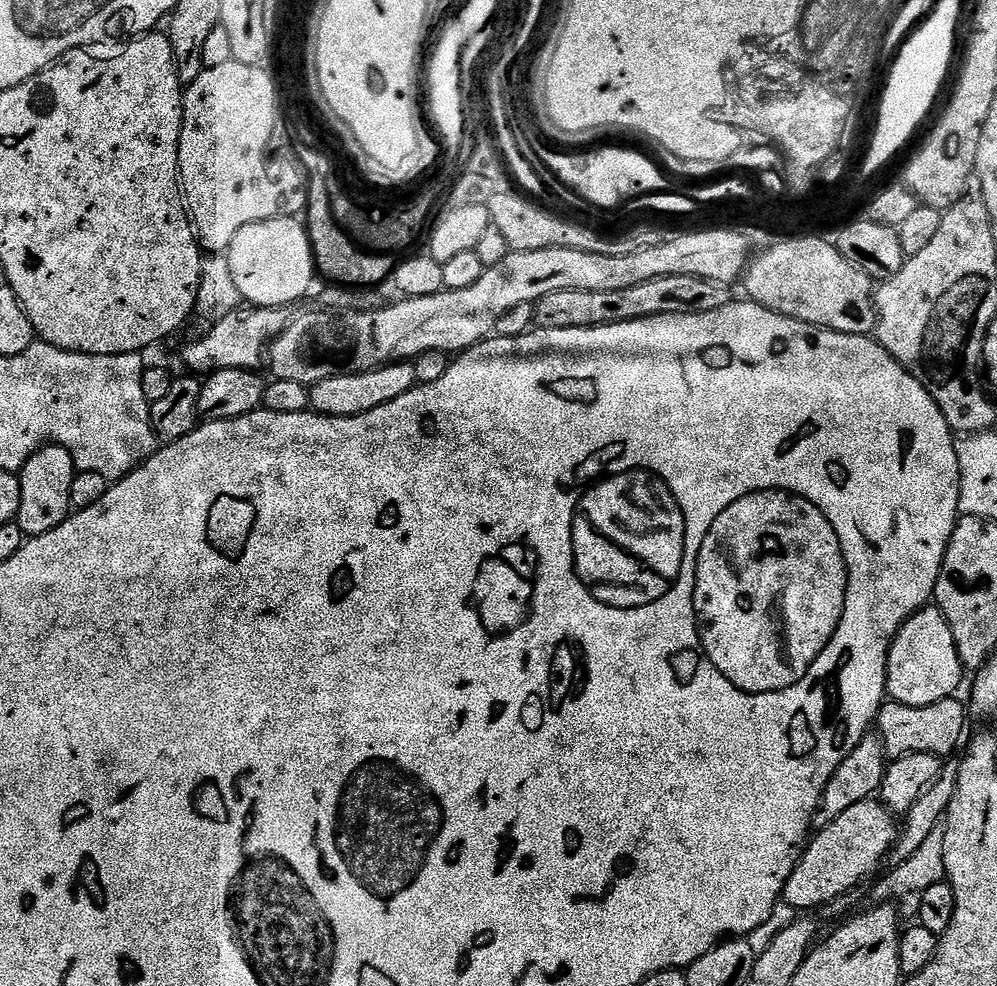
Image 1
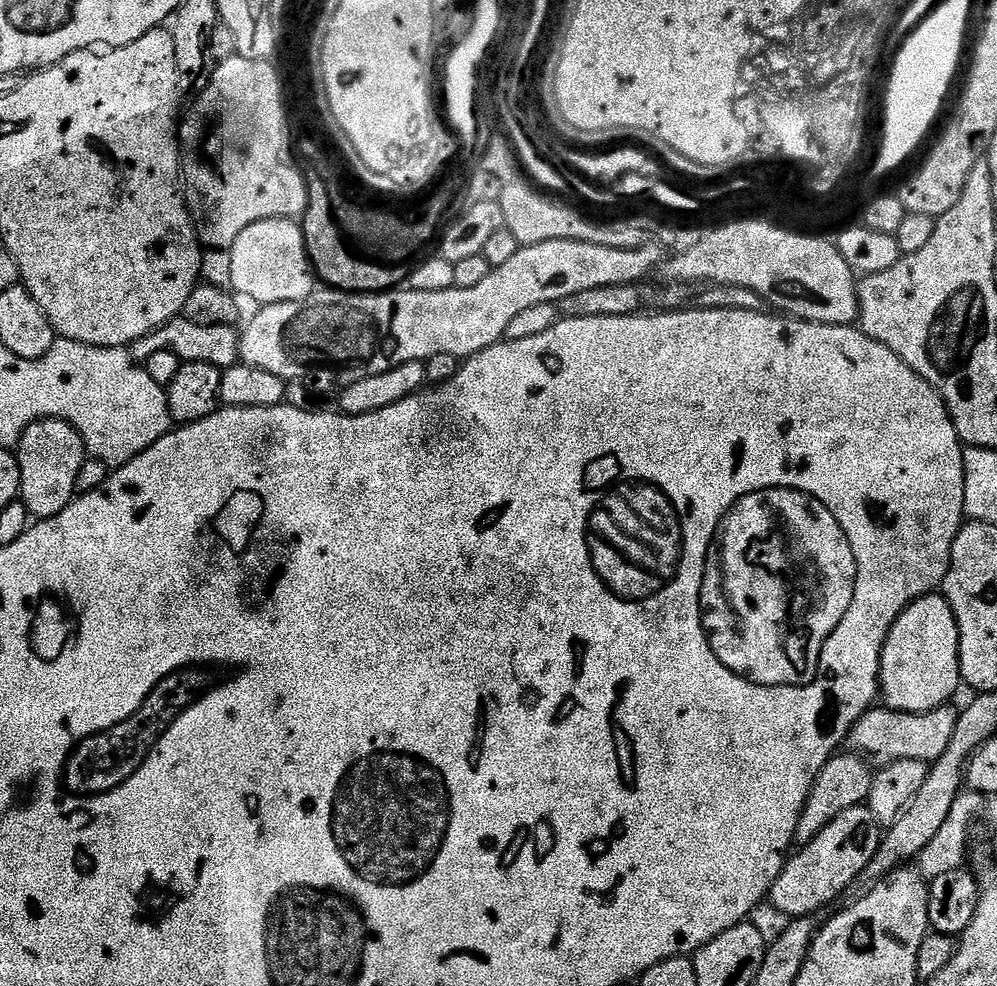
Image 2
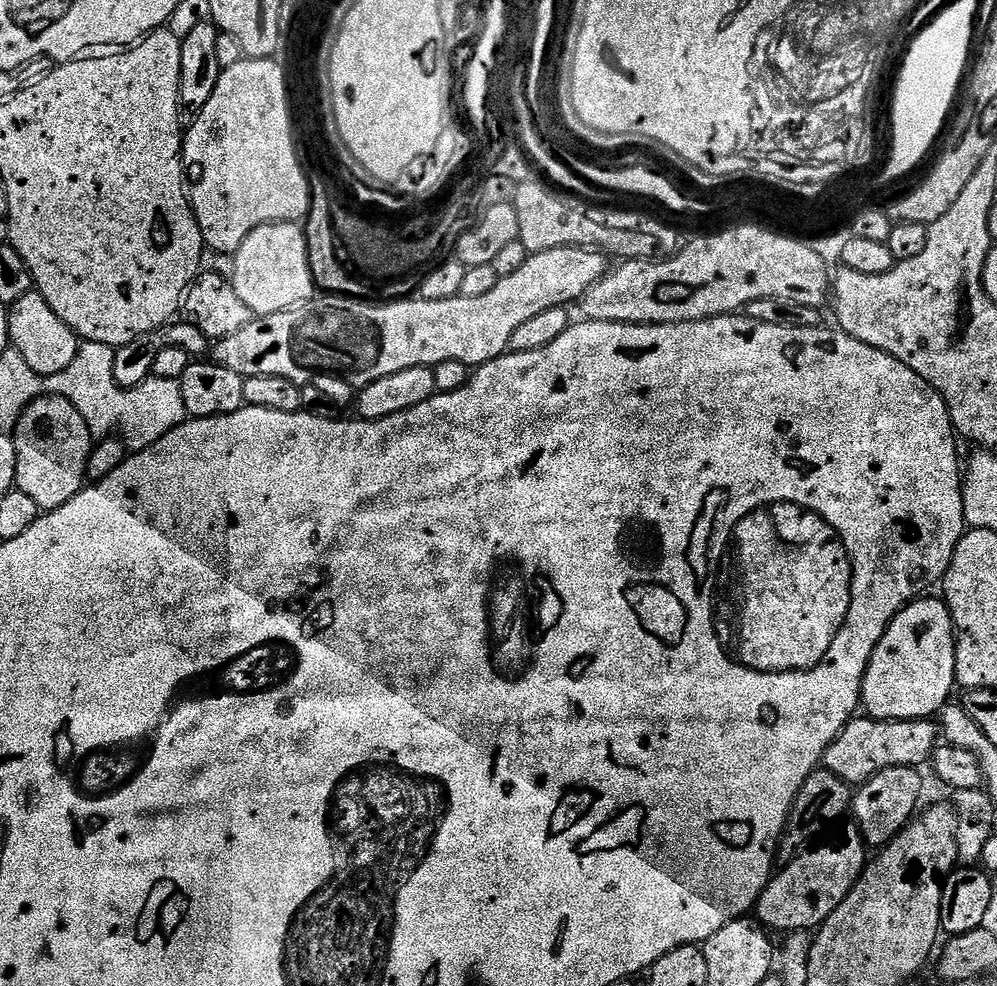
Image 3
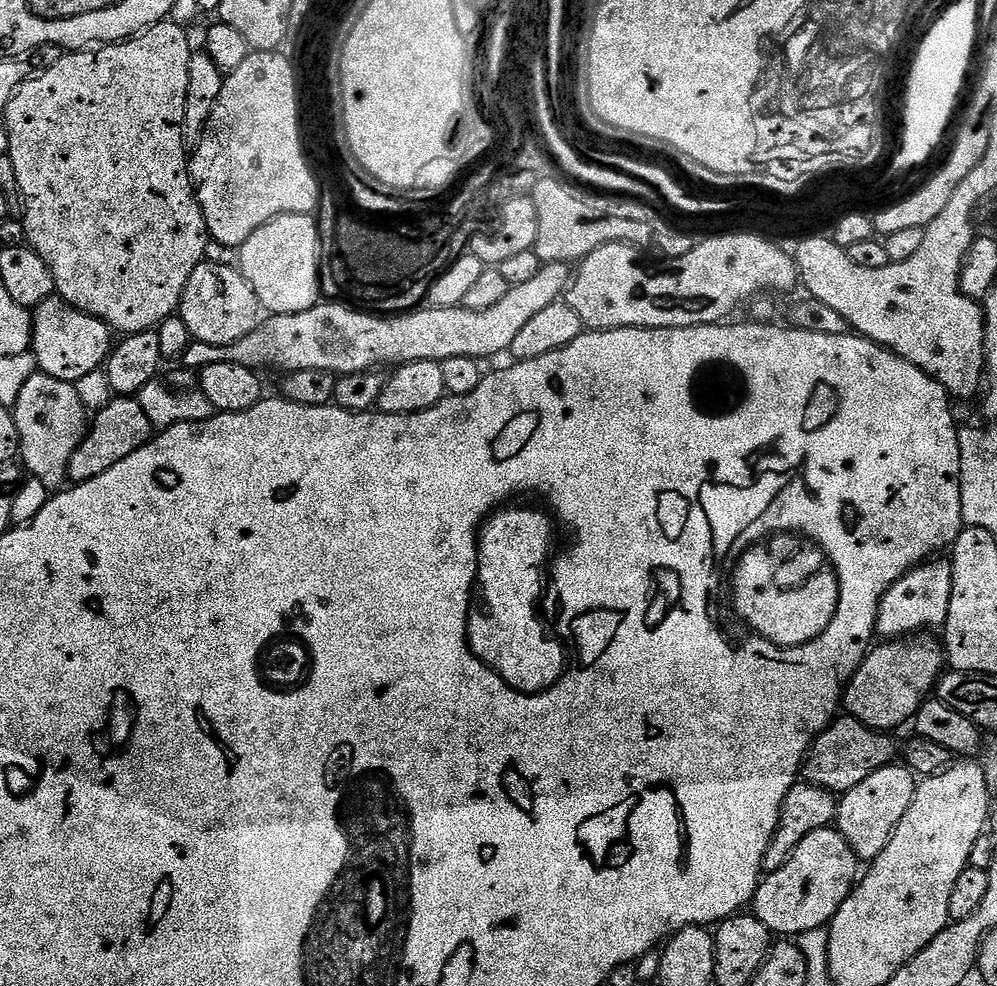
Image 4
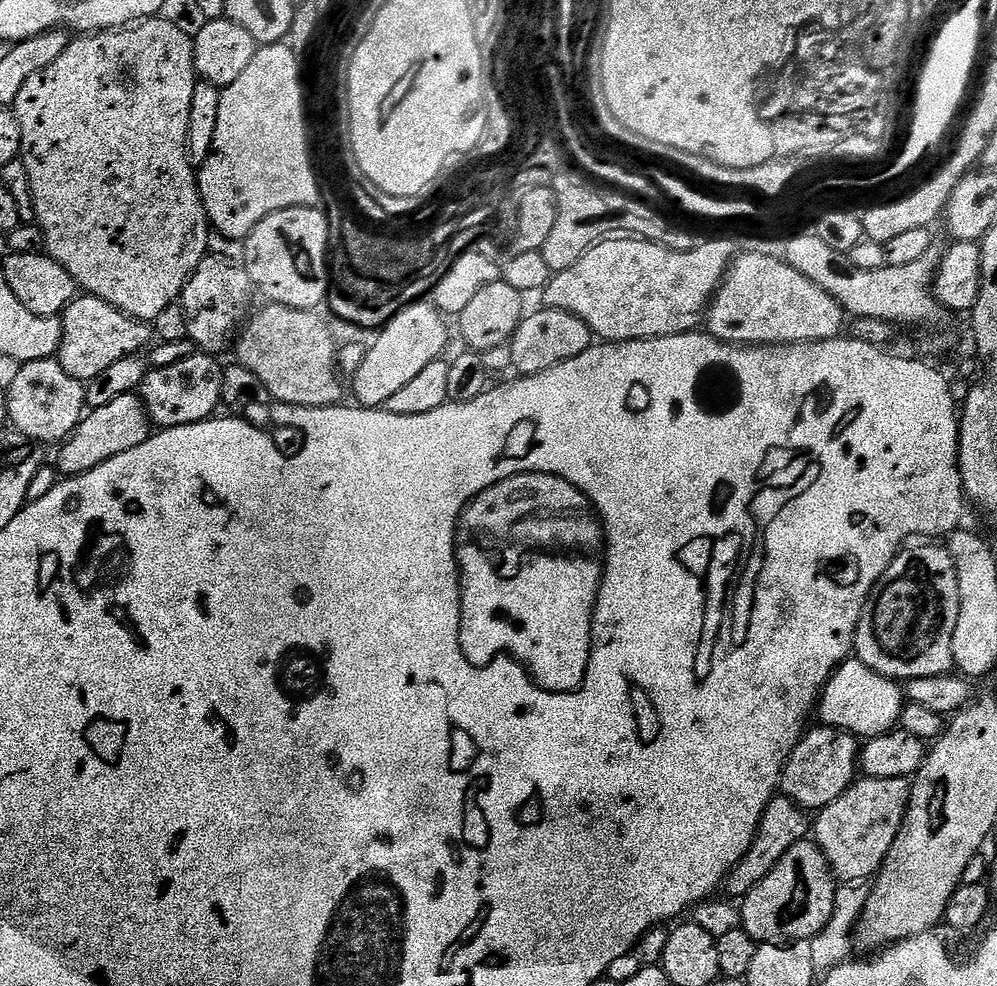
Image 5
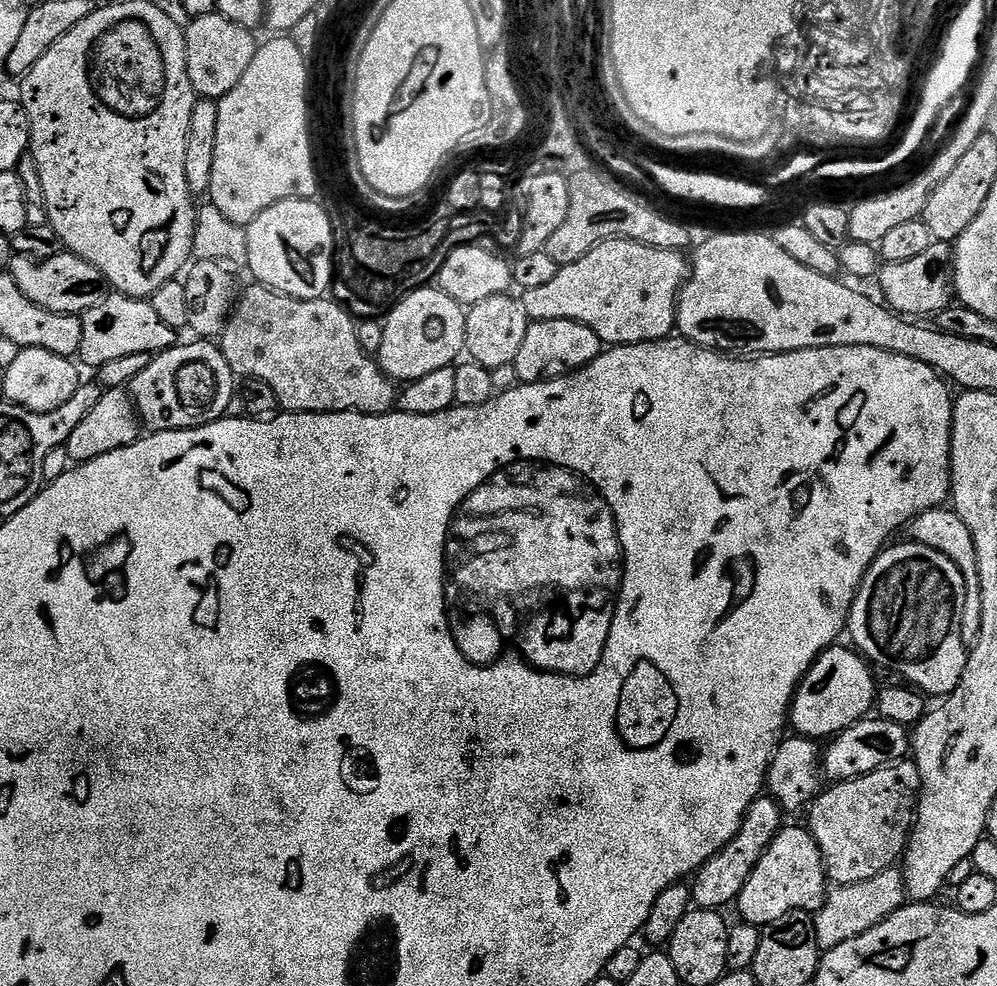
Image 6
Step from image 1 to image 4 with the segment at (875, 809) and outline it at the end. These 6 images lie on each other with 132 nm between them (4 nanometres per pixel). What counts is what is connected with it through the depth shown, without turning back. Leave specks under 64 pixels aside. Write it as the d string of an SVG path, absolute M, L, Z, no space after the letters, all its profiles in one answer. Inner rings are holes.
M829 826L827 828L823 828L822 830L814 830L814 834L806 834L806 838L802 838L802 842L798 842L796 849L794 849L794 851L792 851L788 856L788 861L786 861L779 870L767 873L767 875L761 879L760 886L756 889L754 897L754 915L756 915L756 917L758 917L762 923L768 927L769 933L776 935L777 932L777 934L780 935L777 937L780 938L797 938L804 931L814 930L815 928L823 928L831 924L834 914L842 906L844 899L853 892L854 885L858 880L858 872L856 876L856 867L858 867L858 861L856 859L856 855L854 854L854 850L850 846L850 842L846 842L846 838L842 838L842 834L837 832L835 827Z

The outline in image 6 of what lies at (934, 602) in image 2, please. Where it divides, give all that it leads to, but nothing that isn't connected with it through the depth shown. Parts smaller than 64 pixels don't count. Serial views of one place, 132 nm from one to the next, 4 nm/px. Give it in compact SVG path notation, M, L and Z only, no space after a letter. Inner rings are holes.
M840 647L827 648L814 661L792 698L790 724L805 738L835 737L859 720L865 719L877 703L878 685L876 686L876 680L872 677L873 669L869 661L851 647Z

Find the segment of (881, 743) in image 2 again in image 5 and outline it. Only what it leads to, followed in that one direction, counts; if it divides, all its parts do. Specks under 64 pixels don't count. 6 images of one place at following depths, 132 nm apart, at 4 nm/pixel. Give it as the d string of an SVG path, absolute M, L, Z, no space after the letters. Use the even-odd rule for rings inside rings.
M809 727L796 741L782 773L783 793L806 810L819 810L834 802L858 776L857 737L843 728L820 727Z

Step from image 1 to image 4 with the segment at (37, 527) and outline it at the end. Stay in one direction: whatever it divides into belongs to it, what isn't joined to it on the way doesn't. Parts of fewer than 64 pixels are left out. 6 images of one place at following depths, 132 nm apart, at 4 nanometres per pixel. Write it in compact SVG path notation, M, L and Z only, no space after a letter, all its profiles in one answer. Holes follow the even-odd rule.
M37 371L26 386L22 386L14 415L20 439L19 459L28 467L27 475L40 480L49 490L59 489L65 483L70 458L84 440L86 431L86 409L75 383L50 378L45 372Z

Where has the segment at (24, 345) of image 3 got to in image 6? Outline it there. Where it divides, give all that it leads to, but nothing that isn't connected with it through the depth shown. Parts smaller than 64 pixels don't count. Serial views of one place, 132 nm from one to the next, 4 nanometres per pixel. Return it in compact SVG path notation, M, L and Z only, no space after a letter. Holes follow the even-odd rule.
M109 294L101 304L83 313L80 321L82 340L78 360L81 365L89 364L92 368L112 364L115 360L128 360L131 356L148 358L153 354L165 353L178 344L177 329L166 326L166 322L154 314L152 303L144 298Z

